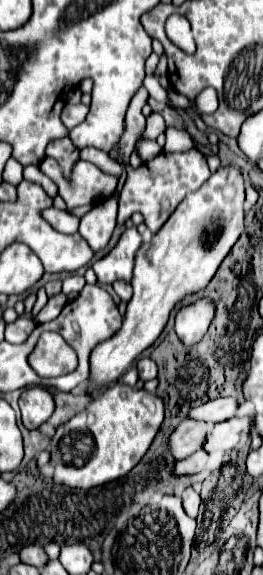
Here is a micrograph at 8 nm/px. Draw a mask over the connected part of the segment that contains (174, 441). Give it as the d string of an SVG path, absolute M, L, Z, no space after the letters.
M182 420L174 432L168 436L168 452L174 460L188 458L192 452L200 450L200 442L212 430L212 424L196 424L196 420Z

